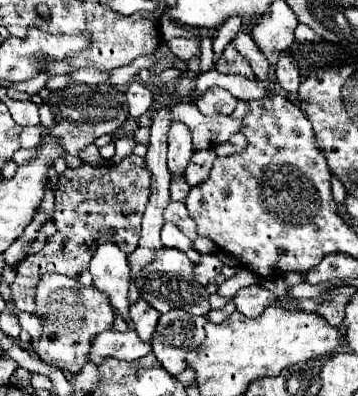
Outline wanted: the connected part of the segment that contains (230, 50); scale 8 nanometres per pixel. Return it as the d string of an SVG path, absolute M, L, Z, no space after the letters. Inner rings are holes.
M233 44L223 50L221 58L215 62L215 68L221 74L241 74L241 76L247 76L247 78L255 78L251 66L247 64L247 60L243 56L239 56L239 52L235 52Z

